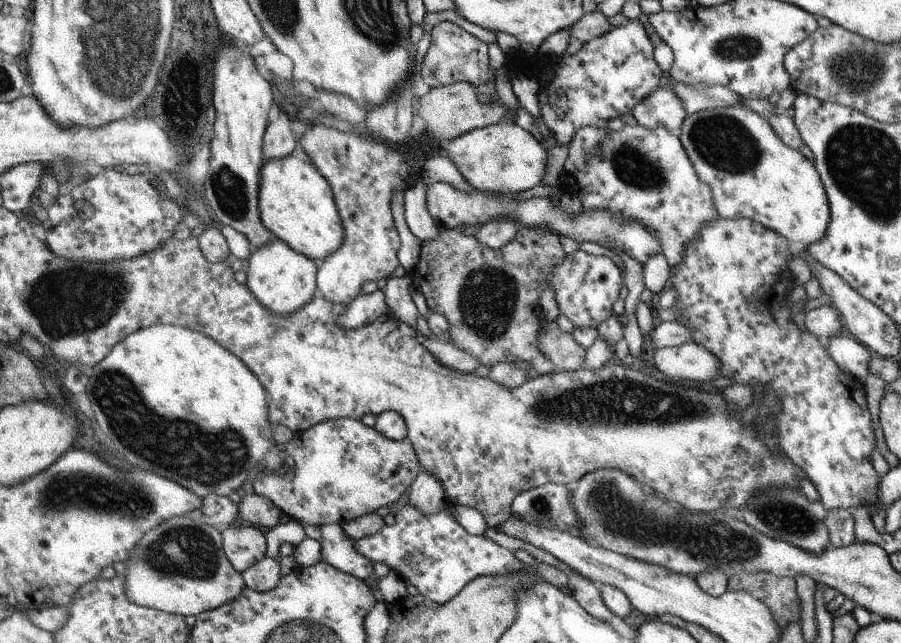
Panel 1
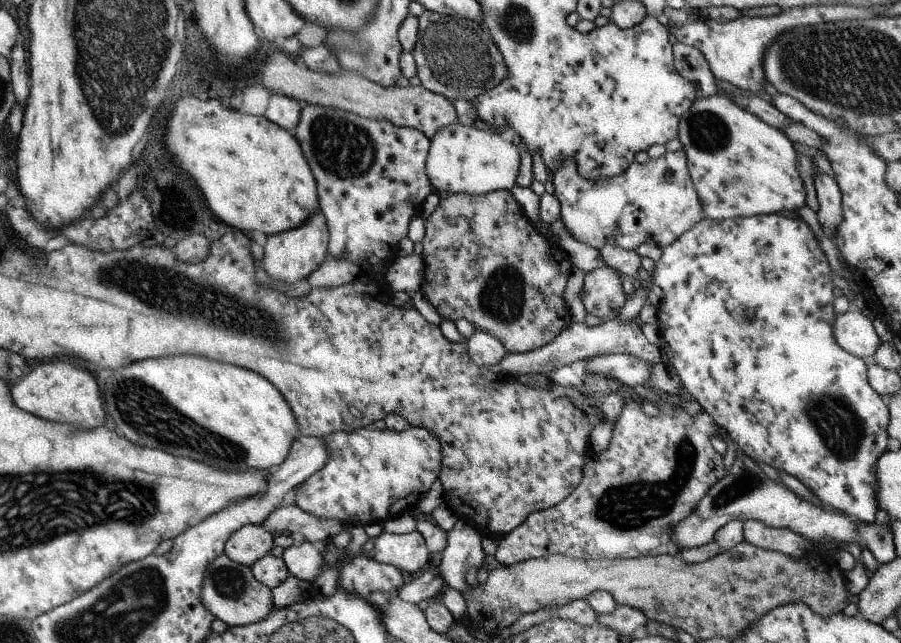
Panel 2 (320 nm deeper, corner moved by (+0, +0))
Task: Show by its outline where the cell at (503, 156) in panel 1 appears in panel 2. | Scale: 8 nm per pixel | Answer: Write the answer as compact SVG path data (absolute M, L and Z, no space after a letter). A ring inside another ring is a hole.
M450 124L438 132L432 138L430 146L429 163L426 164L426 172L429 173L430 182L434 184L434 190L438 192L463 193L466 195L482 195L494 191L511 191L516 184L518 176L518 150L514 148L514 142L510 142L510 135L498 130L480 130L472 126L462 124Z

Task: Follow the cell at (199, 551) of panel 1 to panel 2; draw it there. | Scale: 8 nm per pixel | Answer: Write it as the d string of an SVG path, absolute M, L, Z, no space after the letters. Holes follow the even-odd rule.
M225 554L220 555L210 563L205 584L203 585L203 603L222 622L230 627L243 627L260 623L273 612L274 601L272 589L253 575L253 569L230 560Z

